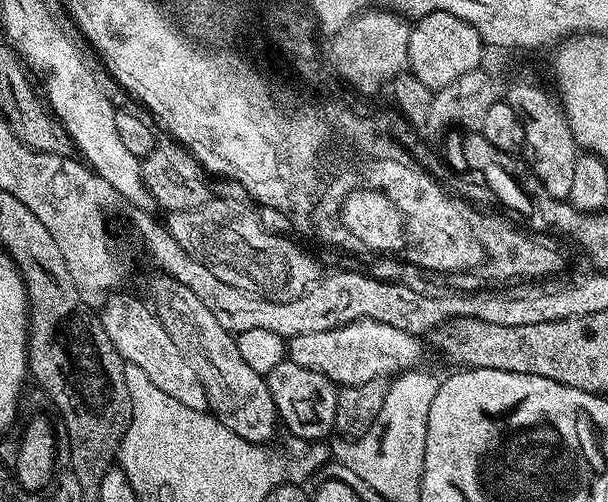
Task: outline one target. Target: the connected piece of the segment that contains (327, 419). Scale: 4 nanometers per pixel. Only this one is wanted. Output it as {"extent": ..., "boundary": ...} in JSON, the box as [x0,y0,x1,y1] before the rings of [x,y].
{"extent":[264,357,340,441],"boundary":[[[286,357],[264,378],[272,393],[281,426],[287,427],[298,441],[322,441],[326,439],[326,434],[334,431],[336,401],[340,388],[327,375],[316,373],[316,369],[304,369],[304,365],[296,365]]]}

